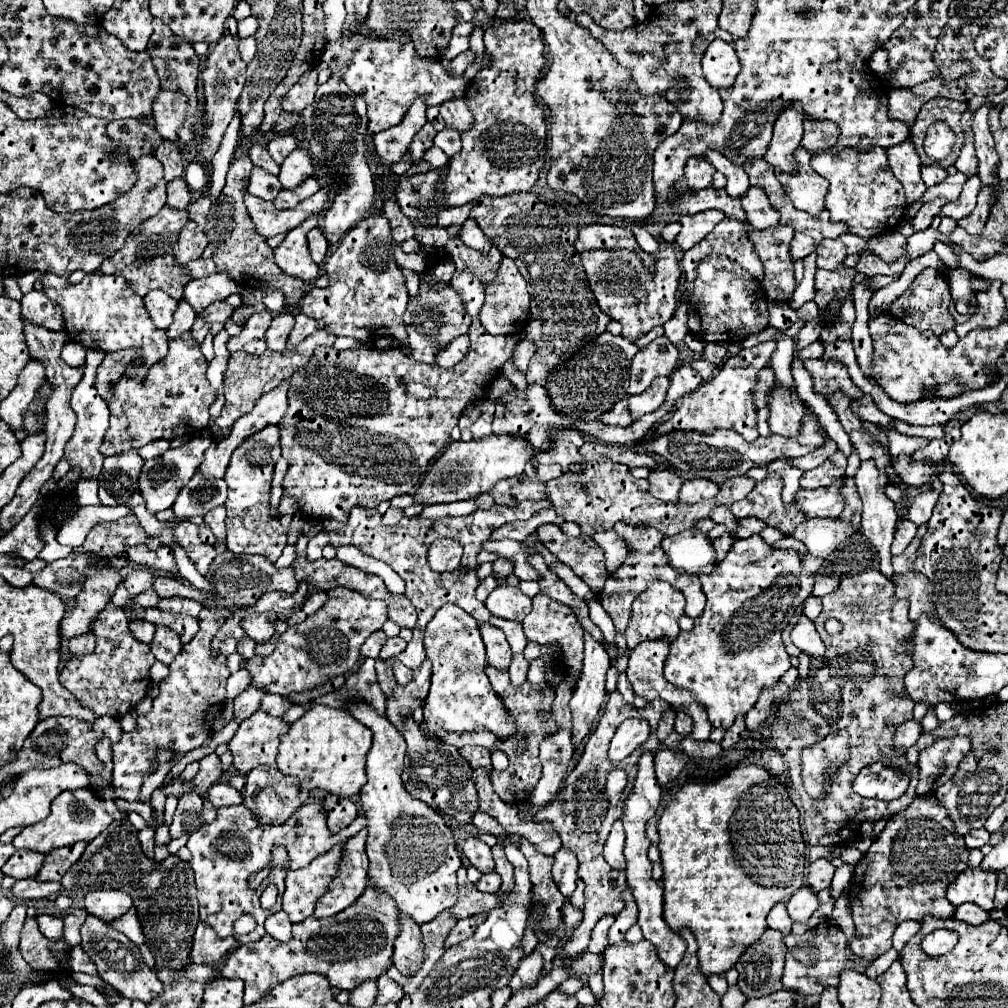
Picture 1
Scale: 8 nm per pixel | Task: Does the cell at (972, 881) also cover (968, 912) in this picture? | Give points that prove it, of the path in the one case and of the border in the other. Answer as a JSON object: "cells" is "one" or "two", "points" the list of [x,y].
{"cells":"two","points":[[956,908],[959,905],[962,905],[963,903],[971,902],[981,907],[981,909],[984,909],[985,911],[989,912]]}

